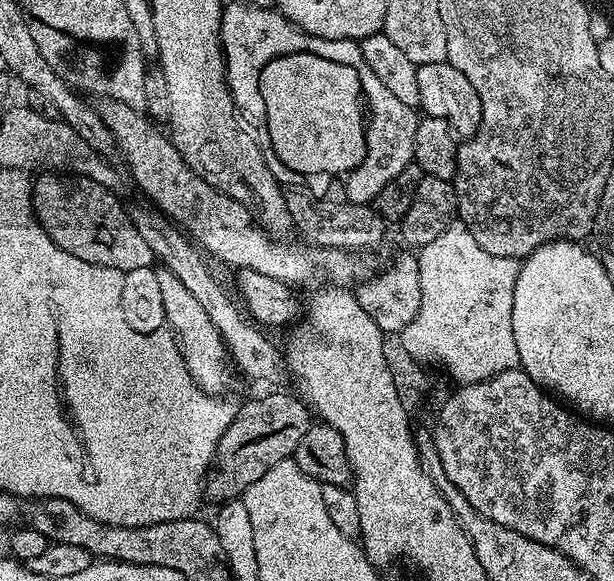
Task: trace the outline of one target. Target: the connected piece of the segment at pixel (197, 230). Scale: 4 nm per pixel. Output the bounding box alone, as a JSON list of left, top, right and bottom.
[99,102,361,286]

